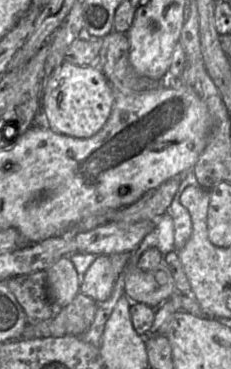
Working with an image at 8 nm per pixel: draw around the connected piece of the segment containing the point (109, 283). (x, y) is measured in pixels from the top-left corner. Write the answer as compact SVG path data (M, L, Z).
M98 255L80 282L80 292L100 304L110 297L116 280L110 255Z

